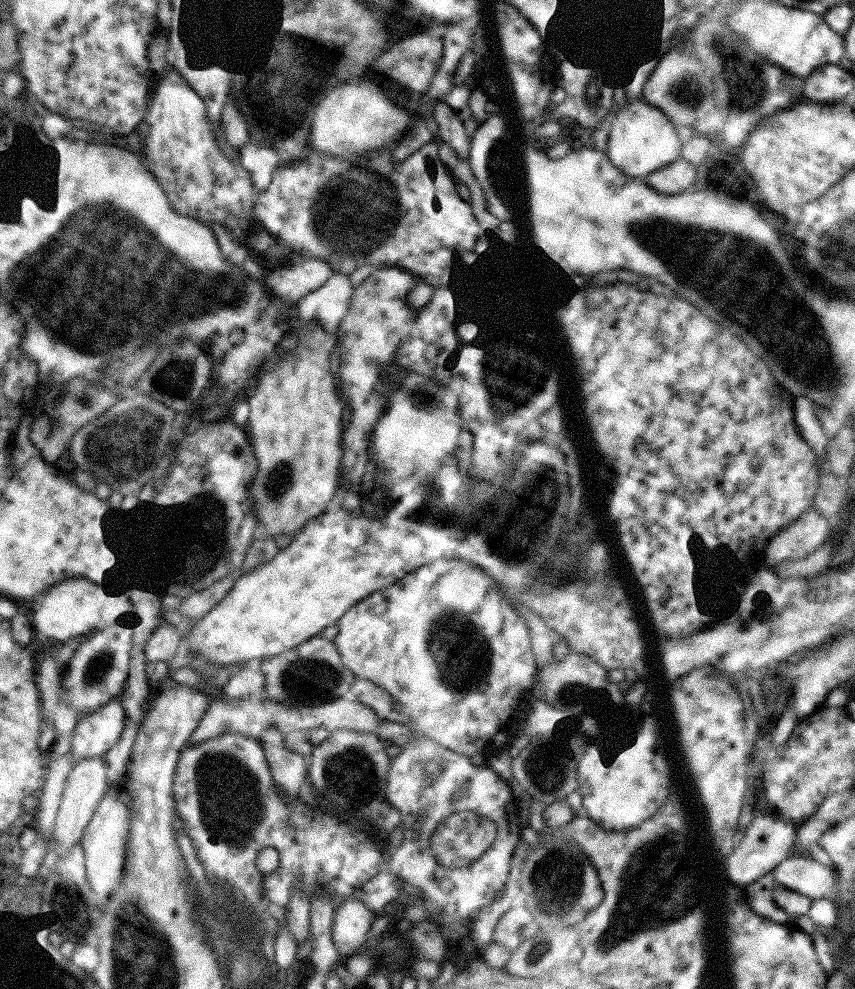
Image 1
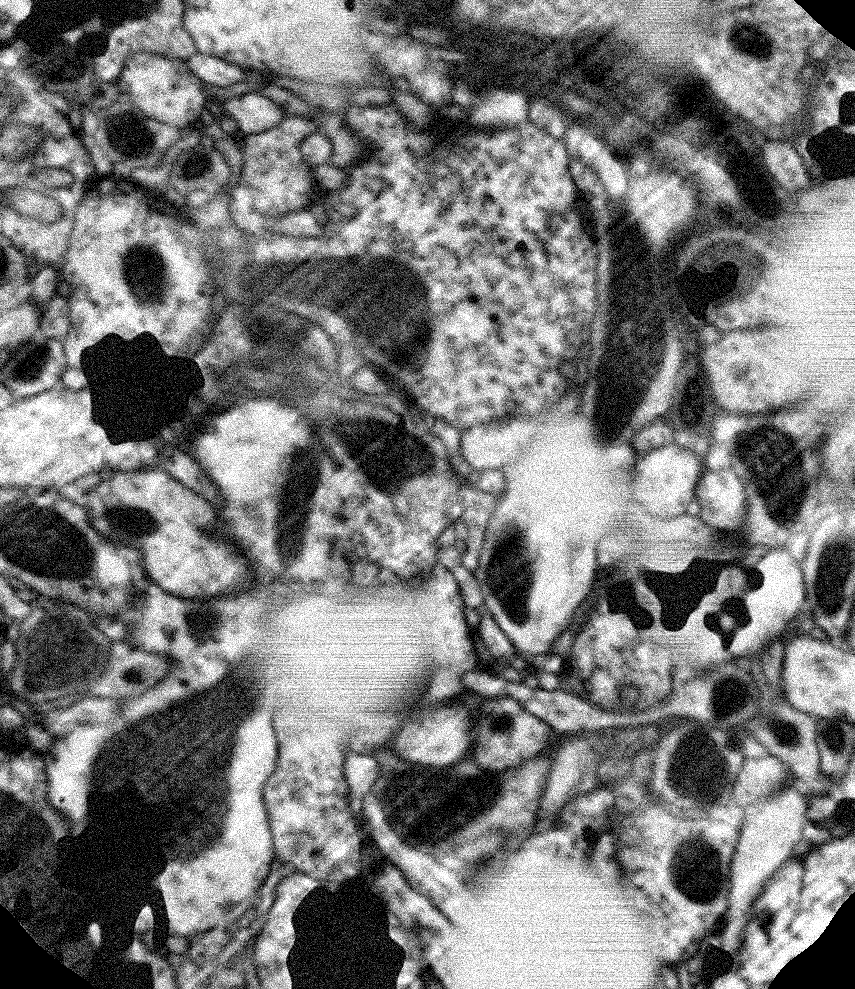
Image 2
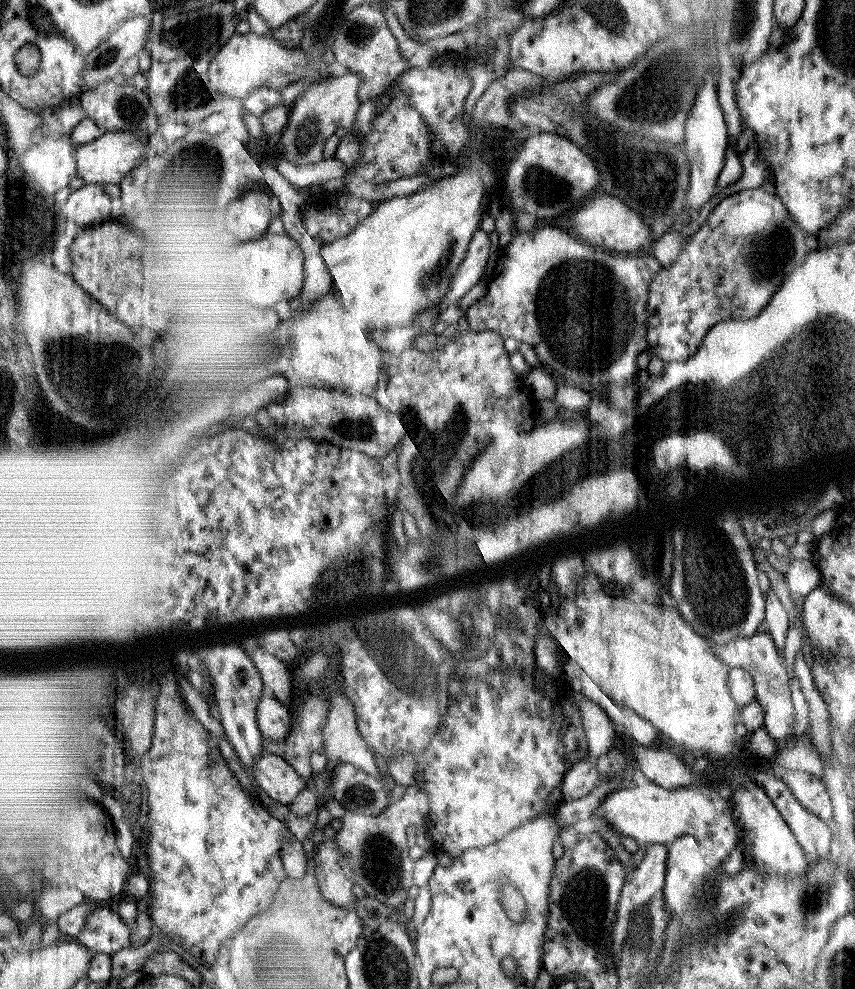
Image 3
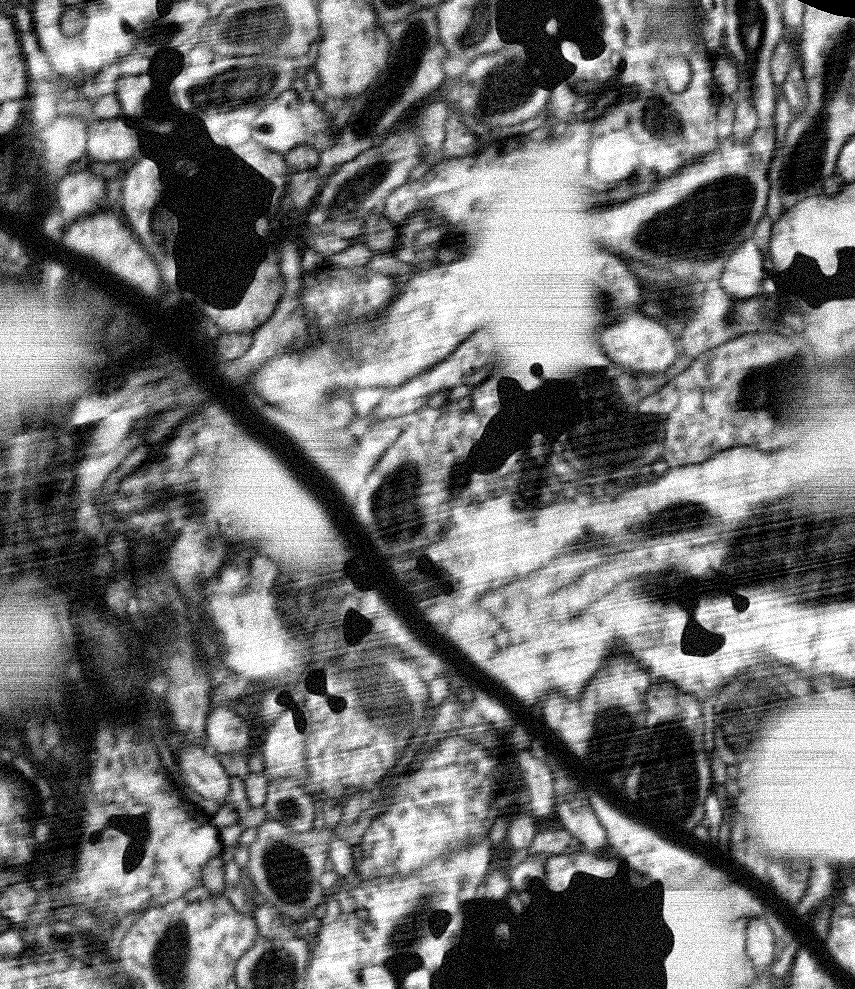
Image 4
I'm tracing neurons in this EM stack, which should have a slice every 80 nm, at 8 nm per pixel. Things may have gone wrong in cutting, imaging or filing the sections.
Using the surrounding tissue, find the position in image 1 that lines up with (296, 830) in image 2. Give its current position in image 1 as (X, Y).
(168, 156)

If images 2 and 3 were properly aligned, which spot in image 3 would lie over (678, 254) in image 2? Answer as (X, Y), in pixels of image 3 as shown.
(100, 415)

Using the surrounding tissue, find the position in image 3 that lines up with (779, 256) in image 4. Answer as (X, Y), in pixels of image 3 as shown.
(742, 113)

